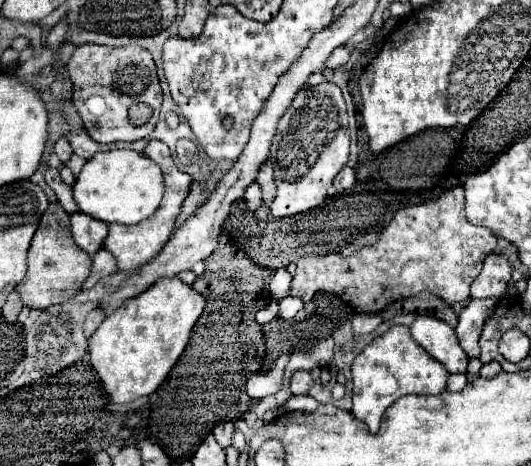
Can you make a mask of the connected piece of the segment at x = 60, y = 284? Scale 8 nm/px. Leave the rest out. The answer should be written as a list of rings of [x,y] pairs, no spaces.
[[[52,201],[40,219],[36,235],[28,251],[28,273],[16,287],[22,303],[30,309],[48,309],[50,305],[66,303],[82,291],[82,285],[92,269],[92,257],[82,251],[70,233],[70,215],[58,201]]]

